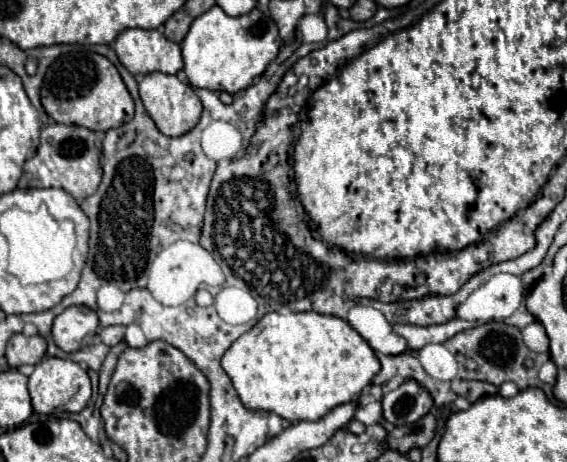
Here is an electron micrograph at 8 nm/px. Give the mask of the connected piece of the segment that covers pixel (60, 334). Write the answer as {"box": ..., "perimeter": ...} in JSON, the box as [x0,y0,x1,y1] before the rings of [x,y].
{"box":[53,306,99,352],"perimeter":[[[87,306],[65,308],[53,322],[53,340],[63,352],[75,352],[87,346],[99,326],[97,312]]]}

